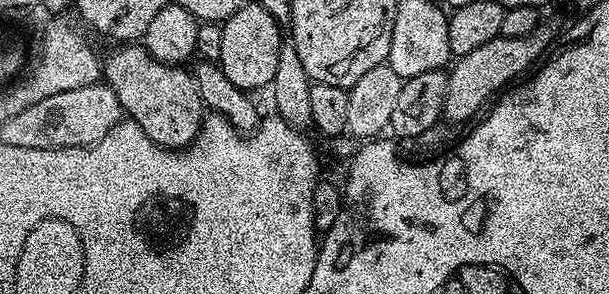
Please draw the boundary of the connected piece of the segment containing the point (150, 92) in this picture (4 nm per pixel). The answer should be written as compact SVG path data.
M122 44L104 58L105 85L116 92L125 117L149 136L157 146L167 150L189 147L200 132L204 105L197 80L189 69L169 66L152 56L142 44Z

